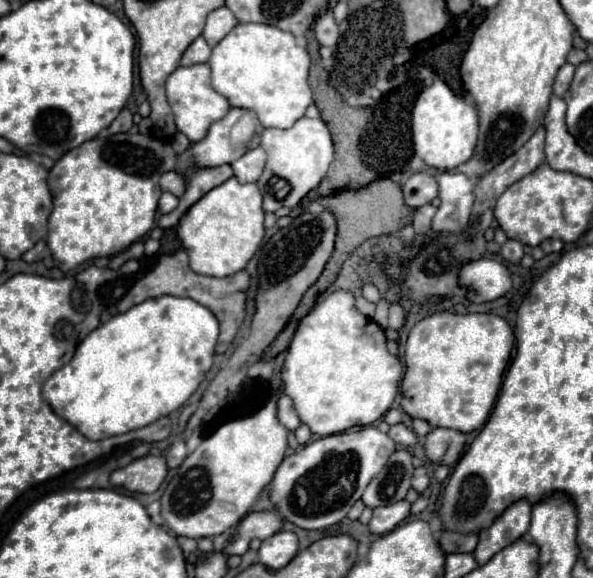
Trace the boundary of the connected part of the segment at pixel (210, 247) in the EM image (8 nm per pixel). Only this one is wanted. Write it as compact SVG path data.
M230 177L226 183L210 189L180 217L176 235L190 257L190 269L194 273L228 277L242 271L264 237L264 209L258 185L242 185Z

